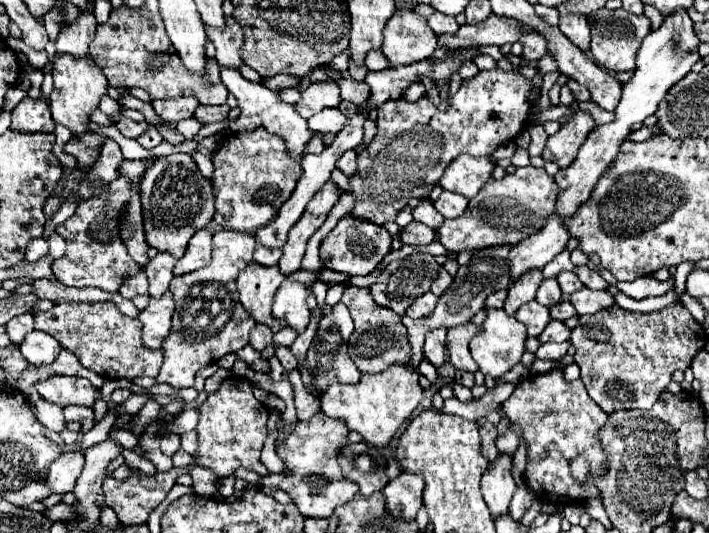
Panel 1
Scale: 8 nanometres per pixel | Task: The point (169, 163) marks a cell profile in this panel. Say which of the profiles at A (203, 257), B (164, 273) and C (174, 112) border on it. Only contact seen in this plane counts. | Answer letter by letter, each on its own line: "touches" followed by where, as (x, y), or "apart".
A: touches (189, 240)
B: touches (169, 254)
C: apart

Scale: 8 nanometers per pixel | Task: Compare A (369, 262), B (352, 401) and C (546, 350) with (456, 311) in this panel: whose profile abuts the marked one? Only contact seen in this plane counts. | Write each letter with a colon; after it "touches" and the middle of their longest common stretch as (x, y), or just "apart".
A: apart
B: touches (411, 368)
C: apart

